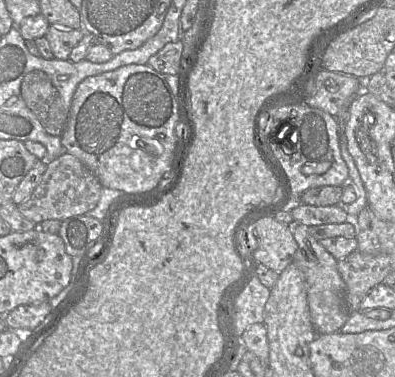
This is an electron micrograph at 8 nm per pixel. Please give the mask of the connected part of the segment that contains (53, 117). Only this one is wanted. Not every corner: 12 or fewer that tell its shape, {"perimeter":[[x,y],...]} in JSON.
{"perimeter":[[41,70],[23,77],[25,104],[45,131],[62,136],[69,112]]}

